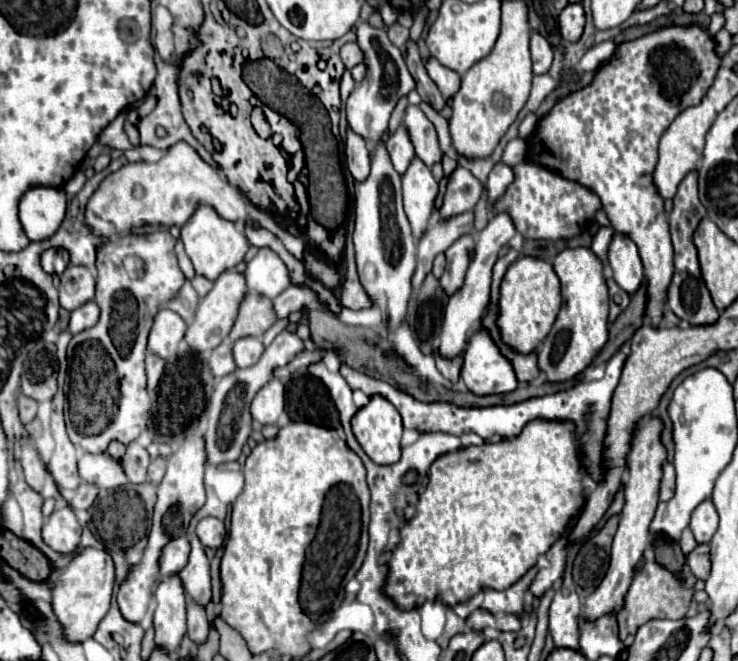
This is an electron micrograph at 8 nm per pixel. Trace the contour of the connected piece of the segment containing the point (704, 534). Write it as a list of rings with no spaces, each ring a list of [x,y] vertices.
[[[702,501],[702,505],[698,505],[698,509],[694,509],[690,529],[698,543],[710,543],[712,535],[718,529],[718,513],[716,513],[712,501]]]

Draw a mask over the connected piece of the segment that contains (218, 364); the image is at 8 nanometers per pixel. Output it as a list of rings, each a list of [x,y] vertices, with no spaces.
[[[228,341],[220,343],[212,355],[210,355],[210,369],[214,377],[224,377],[226,373],[232,373],[236,369],[234,357],[232,357],[232,345]]]

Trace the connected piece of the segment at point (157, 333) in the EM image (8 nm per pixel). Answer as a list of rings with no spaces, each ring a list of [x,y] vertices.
[[[162,307],[154,319],[154,325],[148,335],[148,351],[168,359],[176,353],[180,339],[186,333],[186,323],[174,311]]]

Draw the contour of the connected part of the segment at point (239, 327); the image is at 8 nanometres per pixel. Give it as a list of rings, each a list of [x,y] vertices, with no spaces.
[[[248,291],[246,299],[240,305],[238,321],[230,331],[232,343],[242,337],[262,337],[266,329],[270,329],[276,321],[274,305],[268,297],[262,297],[260,293]]]

